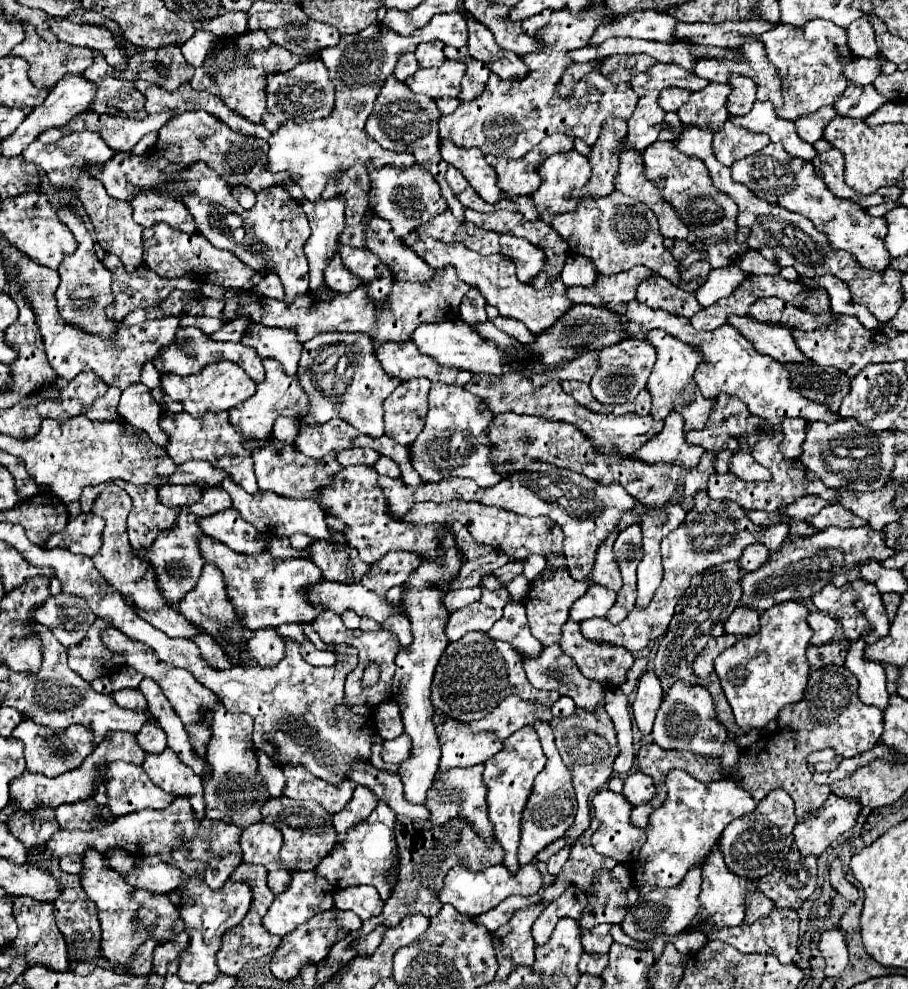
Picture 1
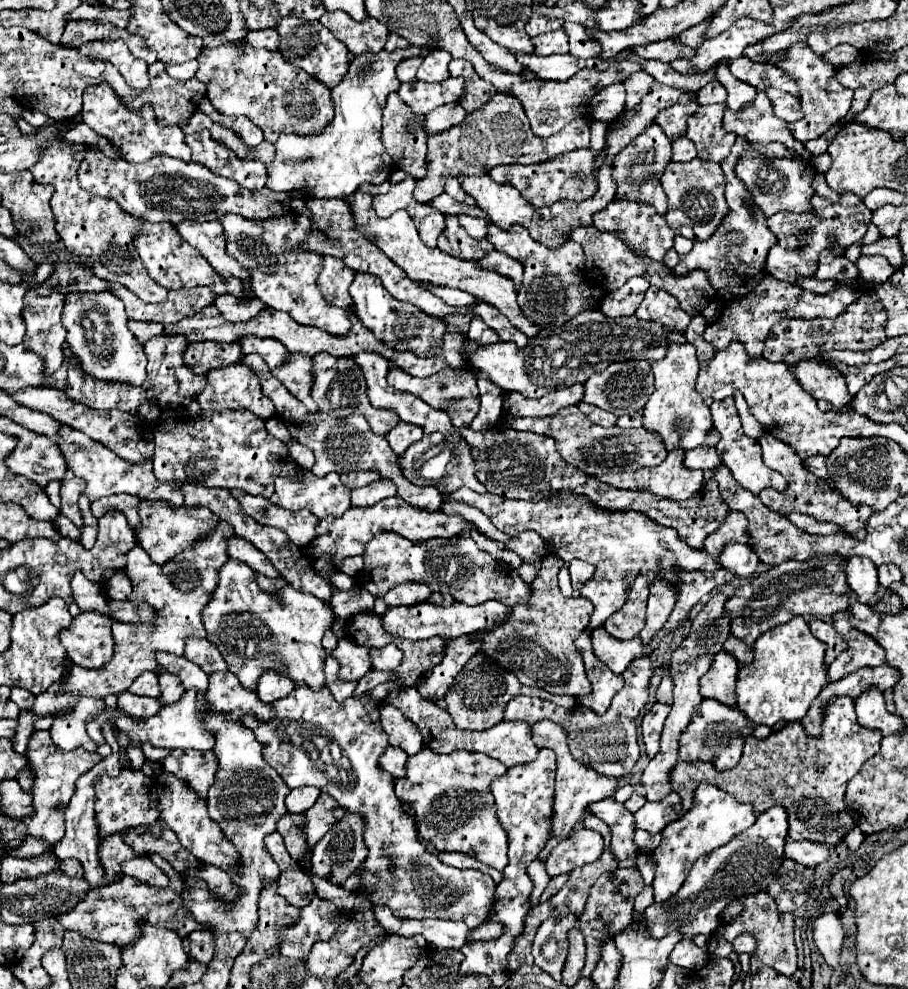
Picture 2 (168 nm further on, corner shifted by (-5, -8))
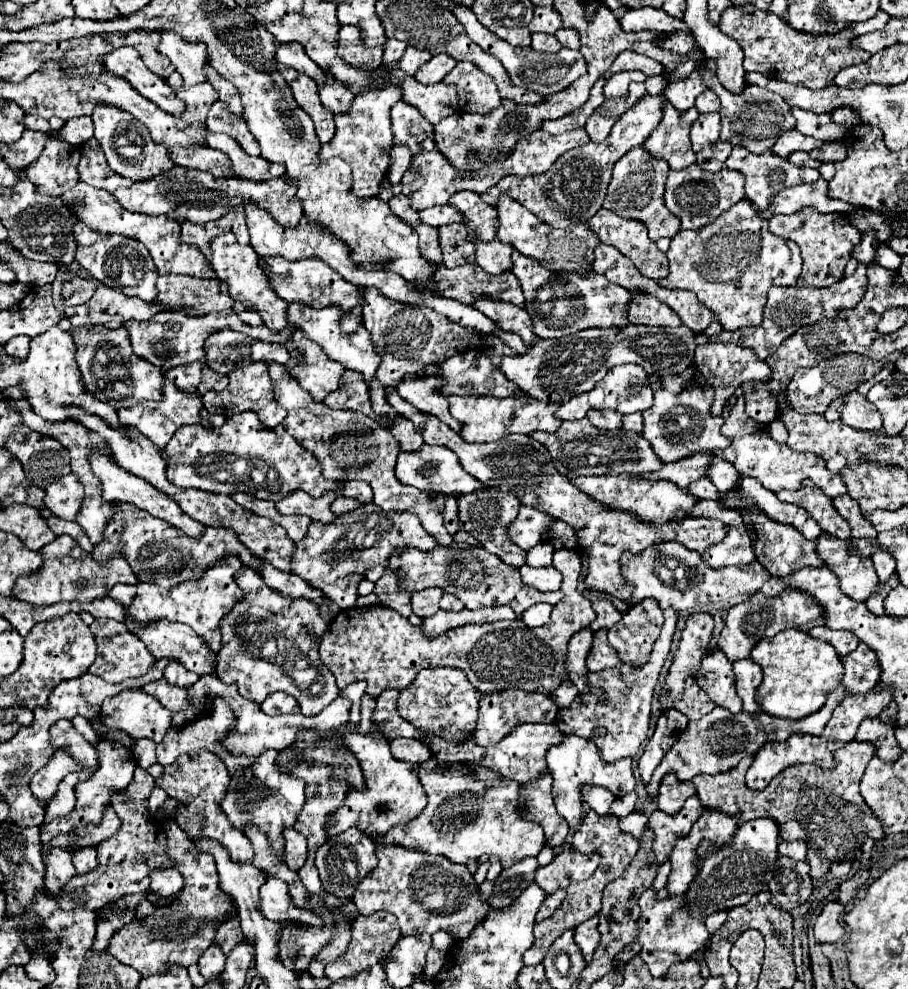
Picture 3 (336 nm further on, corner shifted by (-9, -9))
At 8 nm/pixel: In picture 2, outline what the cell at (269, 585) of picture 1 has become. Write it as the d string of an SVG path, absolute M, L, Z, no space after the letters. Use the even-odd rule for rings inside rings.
M257 575L257 583L261 585L261 589L271 591L271 593L287 585L287 581L285 581L285 579L269 579L269 577L263 577L263 575Z

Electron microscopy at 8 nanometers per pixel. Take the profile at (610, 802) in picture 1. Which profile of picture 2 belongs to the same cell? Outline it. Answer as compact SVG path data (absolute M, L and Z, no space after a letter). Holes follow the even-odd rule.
M609 797L589 805L589 811L611 827L611 851L619 861L631 857L637 851L637 845L633 841L635 833L633 815L621 803Z

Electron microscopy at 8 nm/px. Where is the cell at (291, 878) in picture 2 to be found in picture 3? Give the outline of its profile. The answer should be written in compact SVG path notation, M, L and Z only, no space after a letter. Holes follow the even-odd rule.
M289 828L289 830L285 830L283 838L285 838L285 864L291 870L299 870L299 866L305 864L305 858L307 858L305 836L301 836L301 834L297 834L297 830Z

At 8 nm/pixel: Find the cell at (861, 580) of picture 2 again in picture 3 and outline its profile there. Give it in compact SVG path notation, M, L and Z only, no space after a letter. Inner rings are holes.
M821 534L817 540L817 552L833 574L841 582L841 590L857 600L865 602L877 590L877 574L871 560L863 560L847 550L849 542L841 542L829 534Z

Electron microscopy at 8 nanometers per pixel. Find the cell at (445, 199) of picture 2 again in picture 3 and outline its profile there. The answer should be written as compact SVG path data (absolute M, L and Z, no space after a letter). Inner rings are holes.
M443 204L443 206L431 206L419 212L421 222L429 224L429 226L443 226L443 224L453 224L453 222L465 222L465 216L451 204Z

